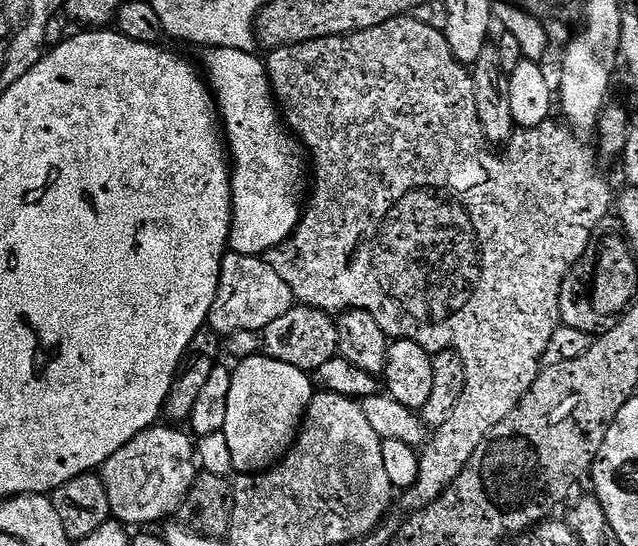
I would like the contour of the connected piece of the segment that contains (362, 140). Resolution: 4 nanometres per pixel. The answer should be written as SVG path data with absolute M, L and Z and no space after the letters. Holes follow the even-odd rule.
M402 16L387 20L387 24L379 24L375 28L367 28L363 32L355 32L354 34L334 34L331 38L320 38L319 40L311 40L303 44L295 44L294 46L278 46L268 51L267 67L270 84L273 87L273 96L276 98L276 103L283 115L285 126L299 139L301 146L307 151L308 157L311 159L311 182L313 178L313 195L304 203L301 218L298 220L298 226L294 229L292 237L286 239L285 242L279 243L277 247L270 250L267 254L267 261L271 268L275 268L275 272L279 272L279 277L287 283L287 288L291 288L294 299L302 306L309 306L313 310L324 310L326 312L344 312L347 310L362 310L363 312L371 312L371 316L375 316L375 320L379 320L383 324L387 324L387 333L390 339L393 340L411 340L415 344L419 344L431 356L437 355L443 350L456 350L458 356L463 360L466 366L466 387L463 394L459 397L459 404L455 405L455 410L448 418L447 424L443 424L435 430L431 441L420 451L421 463L419 464L419 480L410 490L404 491L400 495L399 502L406 506L406 511L414 512L422 510L423 507L431 504L435 500L441 498L441 494L446 490L463 472L463 468L467 468L467 460L471 460L471 456L475 452L475 448L479 448L479 444L483 444L483 440L491 432L491 428L495 428L497 424L509 412L511 412L523 400L523 396L532 384L535 383L537 374L540 373L543 367L543 359L545 349L551 340L551 336L555 334L558 326L562 325L561 321L561 285L565 283L565 277L569 275L573 266L577 261L585 255L587 244L592 240L597 226L604 220L615 206L615 190L609 187L609 182L603 175L597 171L597 162L599 163L599 154L592 145L589 146L584 142L584 137L579 136L578 131L570 128L568 125L559 123L556 120L550 120L539 124L538 126L527 126L518 129L513 137L504 147L505 154L492 154L491 145L488 139L485 138L483 126L479 122L479 115L476 112L475 106L475 84L473 83L473 75L470 67L466 63L455 60L455 56L451 52L451 48L447 44L444 33L440 29L437 30L433 26L428 26L425 22L420 22L417 16ZM479 232L481 232L481 242L485 242L485 249L479 246Z

